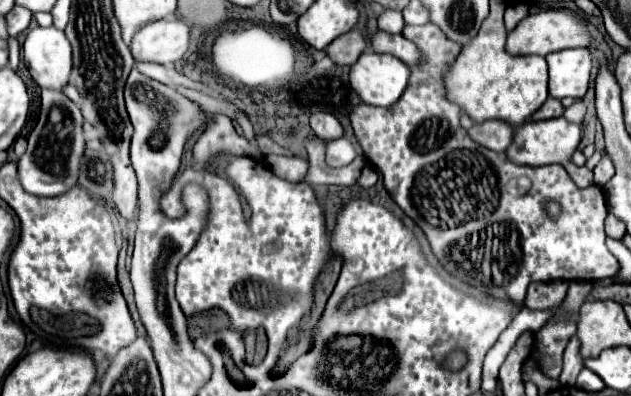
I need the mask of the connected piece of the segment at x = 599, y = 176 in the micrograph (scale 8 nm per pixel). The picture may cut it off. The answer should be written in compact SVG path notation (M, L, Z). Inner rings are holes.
M606 155L606 157L596 165L596 169L594 169L594 183L596 183L596 185L604 185L604 183L610 181L612 175L614 175L614 165L612 165L610 157Z

